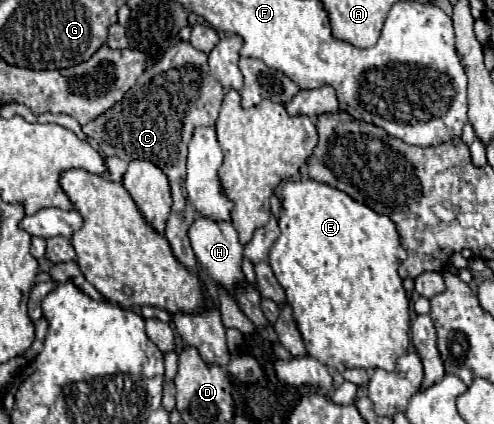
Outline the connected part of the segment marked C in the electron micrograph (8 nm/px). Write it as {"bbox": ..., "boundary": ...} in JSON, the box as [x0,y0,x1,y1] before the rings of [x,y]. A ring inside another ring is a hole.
{"bbox":[82,41,224,271],"boundary":[[[180,41],[170,47],[154,67],[144,71],[136,87],[132,87],[120,103],[82,127],[104,155],[116,155],[124,161],[148,159],[168,175],[174,203],[166,221],[166,239],[176,259],[190,271],[196,269],[196,255],[190,247],[188,229],[196,219],[196,211],[190,211],[184,193],[186,149],[196,127],[212,127],[216,123],[222,99],[224,89],[208,69],[208,55]]]}

